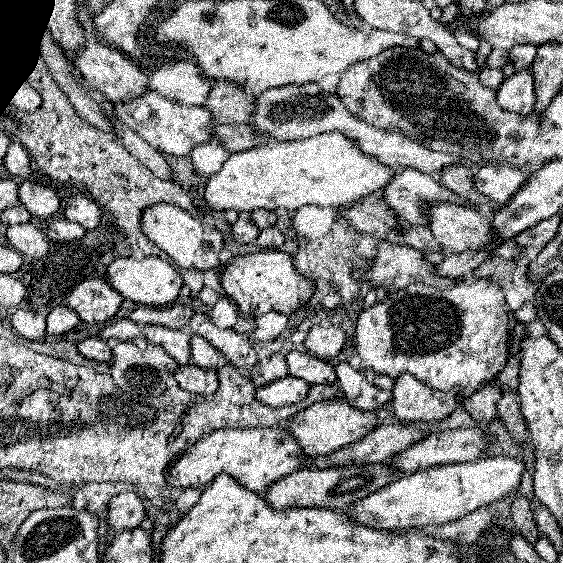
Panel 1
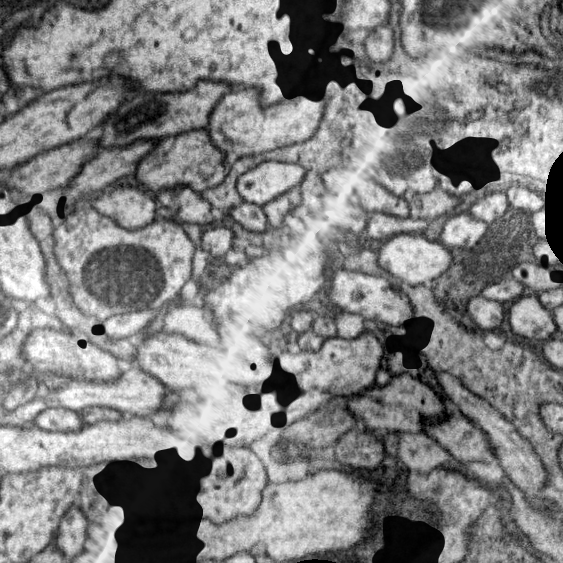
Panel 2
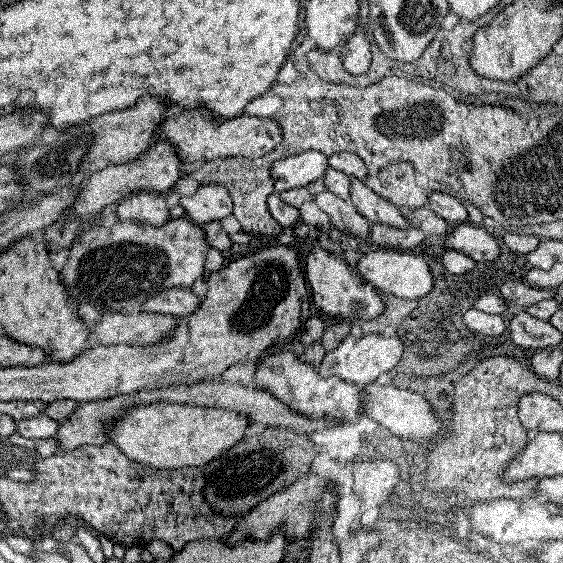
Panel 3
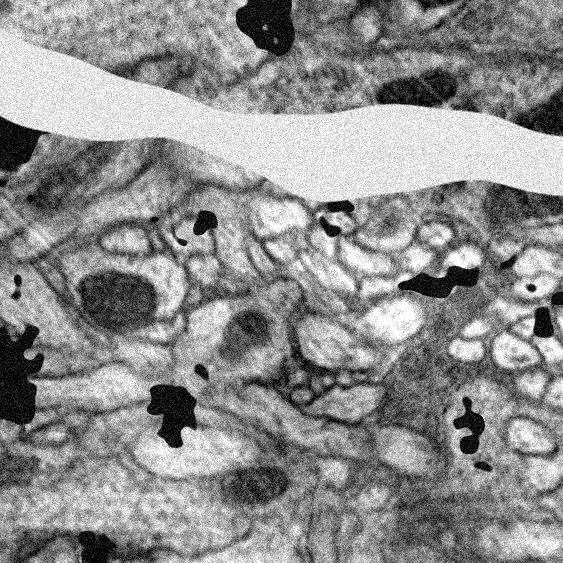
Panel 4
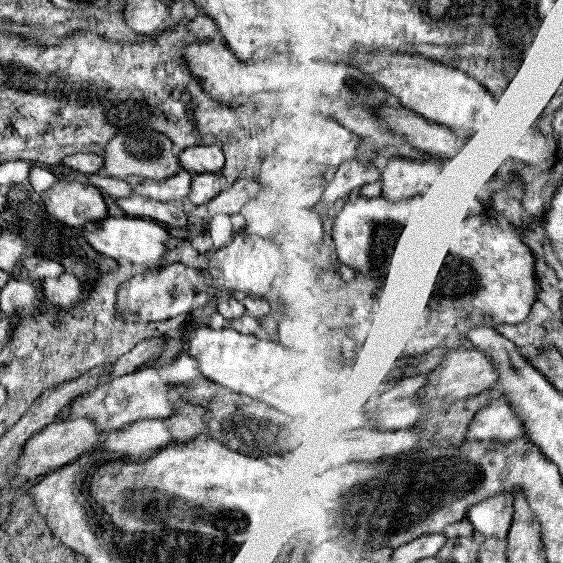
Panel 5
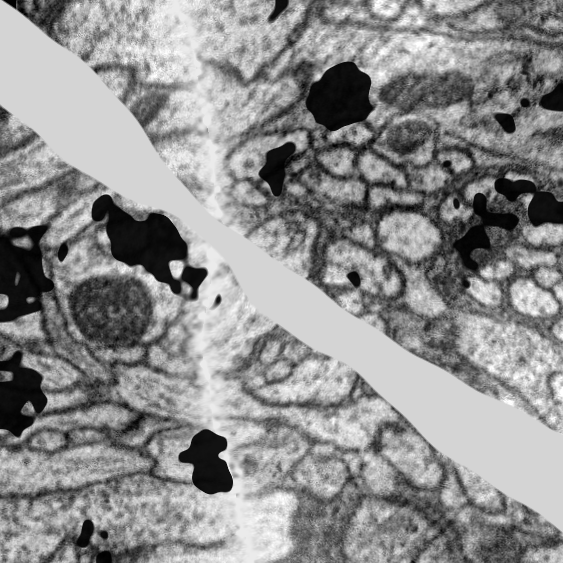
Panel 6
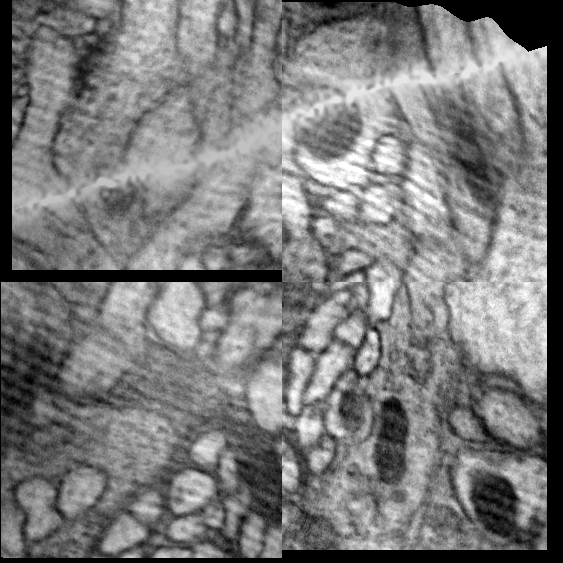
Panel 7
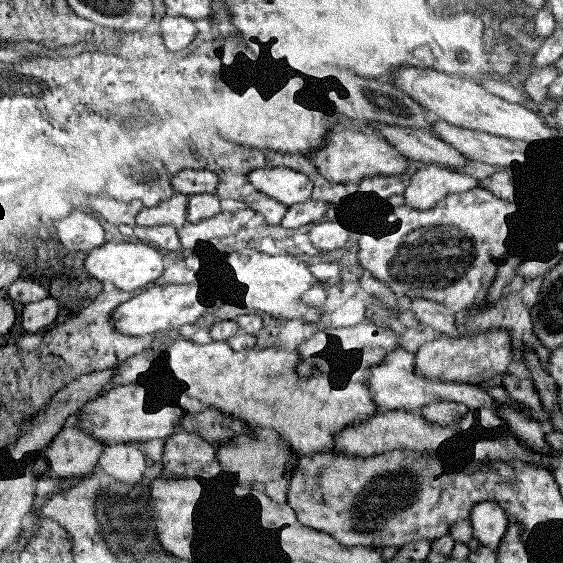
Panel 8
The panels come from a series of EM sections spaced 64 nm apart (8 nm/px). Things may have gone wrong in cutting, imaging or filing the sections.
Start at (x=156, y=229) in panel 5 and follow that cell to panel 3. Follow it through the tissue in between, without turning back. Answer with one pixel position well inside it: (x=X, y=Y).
(x=406, y=275)

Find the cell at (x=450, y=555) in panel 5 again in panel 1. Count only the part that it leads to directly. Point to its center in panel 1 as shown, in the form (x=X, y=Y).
(x=497, y=57)

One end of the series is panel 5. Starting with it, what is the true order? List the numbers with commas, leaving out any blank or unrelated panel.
5, 1, 8, 2, 6, 7, 4, 3

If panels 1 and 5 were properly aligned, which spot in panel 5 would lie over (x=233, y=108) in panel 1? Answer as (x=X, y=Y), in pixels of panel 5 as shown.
(x=198, y=422)

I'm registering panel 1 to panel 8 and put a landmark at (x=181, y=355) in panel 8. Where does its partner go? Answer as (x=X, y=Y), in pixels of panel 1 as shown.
(x=216, y=196)

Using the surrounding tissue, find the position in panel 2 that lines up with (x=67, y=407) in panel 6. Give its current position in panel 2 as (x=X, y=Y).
(x=75, y=383)

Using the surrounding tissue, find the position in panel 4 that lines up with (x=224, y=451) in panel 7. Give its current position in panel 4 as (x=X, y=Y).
(x=465, y=335)

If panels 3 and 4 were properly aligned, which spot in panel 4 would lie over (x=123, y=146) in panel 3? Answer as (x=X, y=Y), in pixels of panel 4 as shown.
(x=106, y=180)

